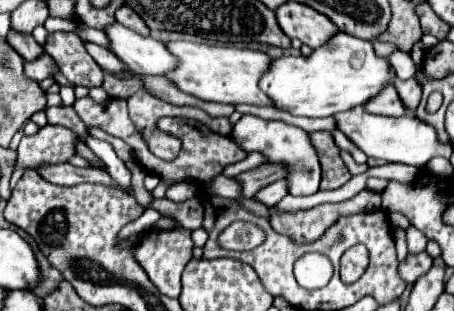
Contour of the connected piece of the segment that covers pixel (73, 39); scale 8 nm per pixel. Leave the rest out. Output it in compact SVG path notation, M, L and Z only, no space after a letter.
M52 33L48 35L44 51L56 61L60 73L76 87L102 85L104 71L84 49L84 41L76 33Z

